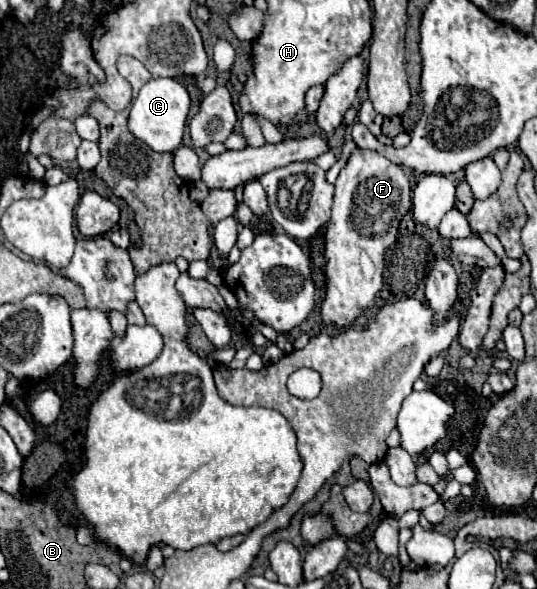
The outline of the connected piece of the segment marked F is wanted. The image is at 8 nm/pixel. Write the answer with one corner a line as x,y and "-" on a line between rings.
354,149
346,165
342,167
336,189
332,217
326,227
326,295
320,303
320,313
324,323
334,323
336,327
348,327
364,309
374,305
376,295
382,289
382,269
384,253
394,247
398,235
398,223
410,209
410,183
400,165
390,163
380,153
370,149

